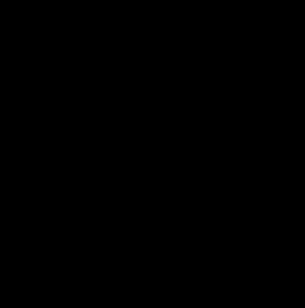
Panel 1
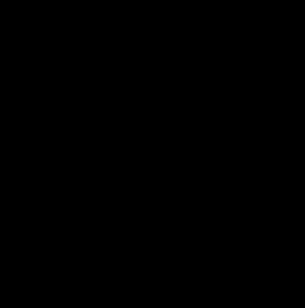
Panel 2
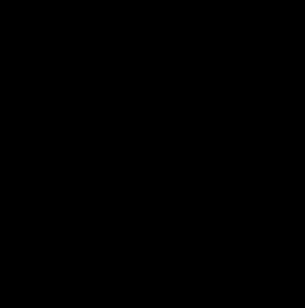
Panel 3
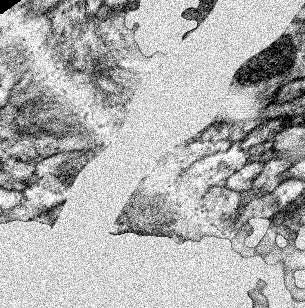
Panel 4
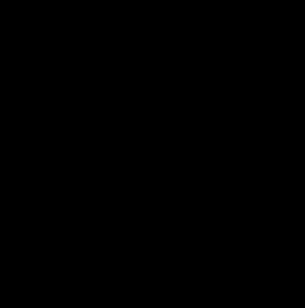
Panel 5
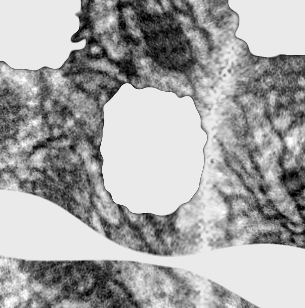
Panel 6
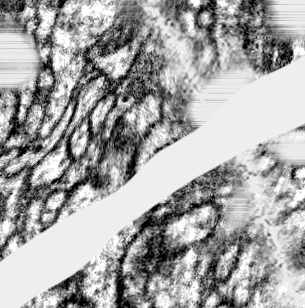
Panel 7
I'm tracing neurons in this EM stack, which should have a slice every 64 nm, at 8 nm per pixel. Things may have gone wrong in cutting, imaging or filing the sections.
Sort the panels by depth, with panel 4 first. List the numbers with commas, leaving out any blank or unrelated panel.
4, 7, 6

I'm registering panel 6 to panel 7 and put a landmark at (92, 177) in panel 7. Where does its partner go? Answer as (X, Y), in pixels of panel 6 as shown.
(162, 275)

